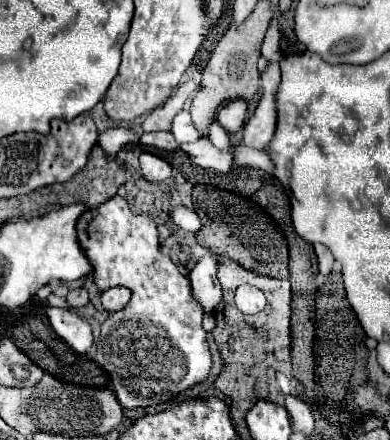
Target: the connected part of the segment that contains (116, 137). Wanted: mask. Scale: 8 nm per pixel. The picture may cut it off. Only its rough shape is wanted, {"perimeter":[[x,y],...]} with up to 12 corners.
{"perimeter":[[128,126],[106,128],[98,134],[98,144],[108,156],[136,140]]}

